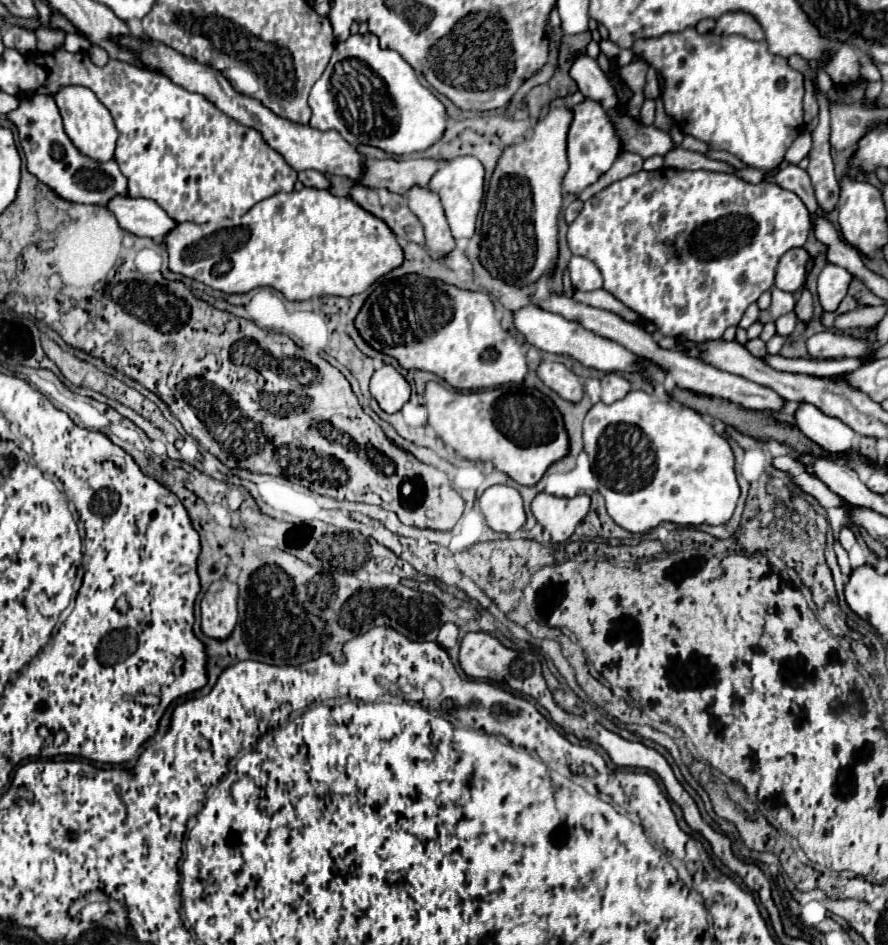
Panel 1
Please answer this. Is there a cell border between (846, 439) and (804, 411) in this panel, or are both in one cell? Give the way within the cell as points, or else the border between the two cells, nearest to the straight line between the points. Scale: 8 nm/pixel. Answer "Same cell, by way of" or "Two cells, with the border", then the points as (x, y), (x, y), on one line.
Same cell, by way of (831, 436)

